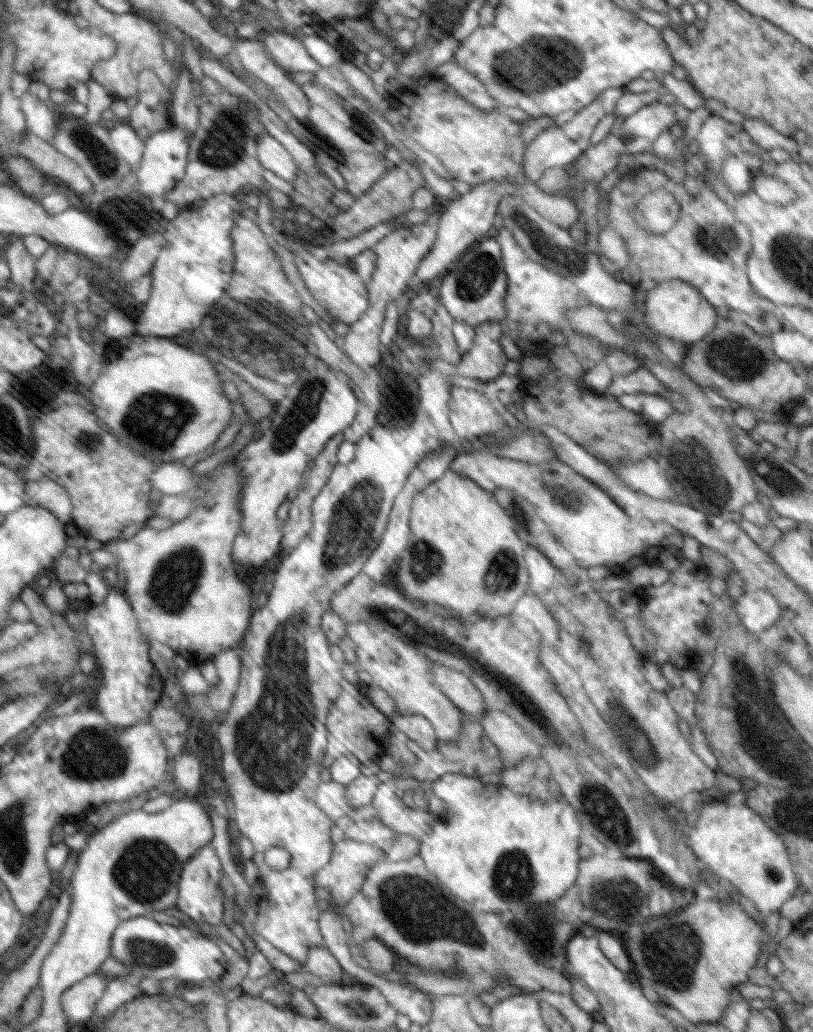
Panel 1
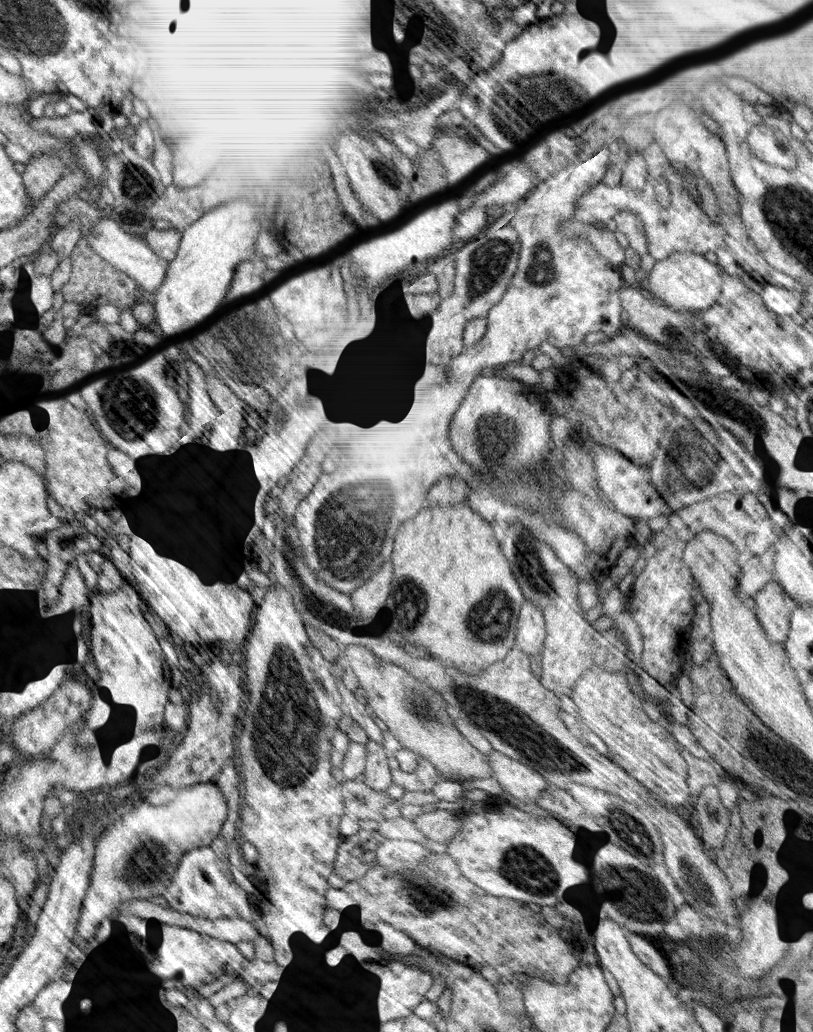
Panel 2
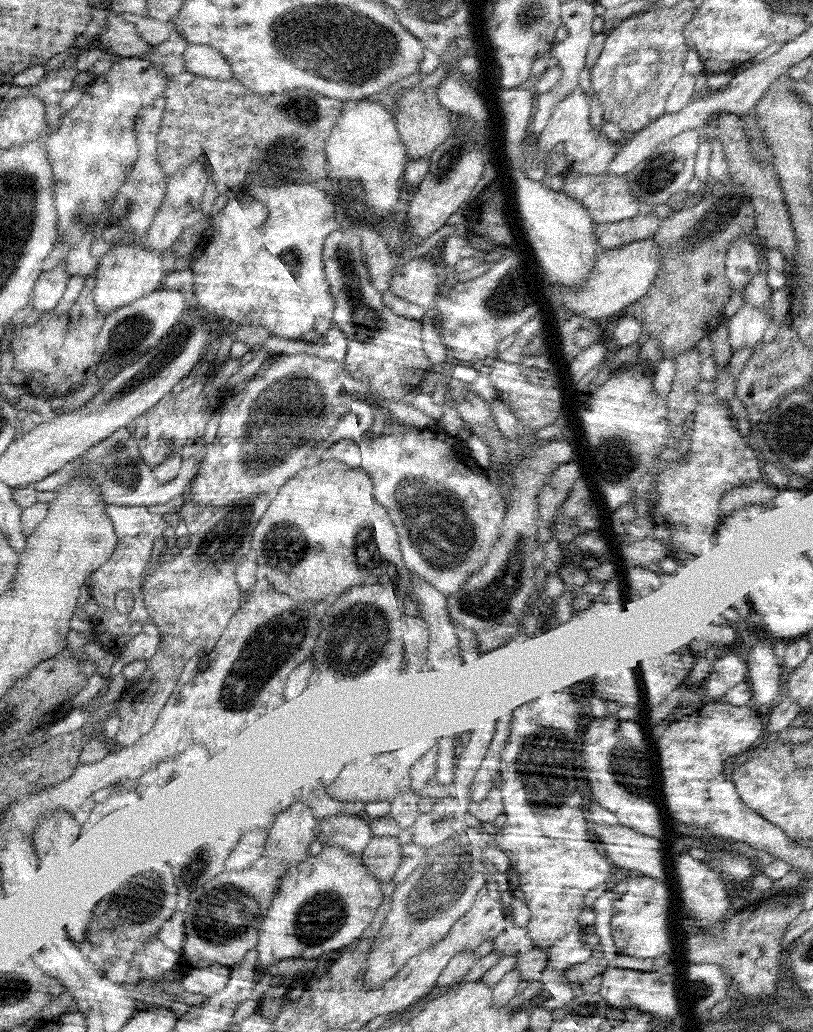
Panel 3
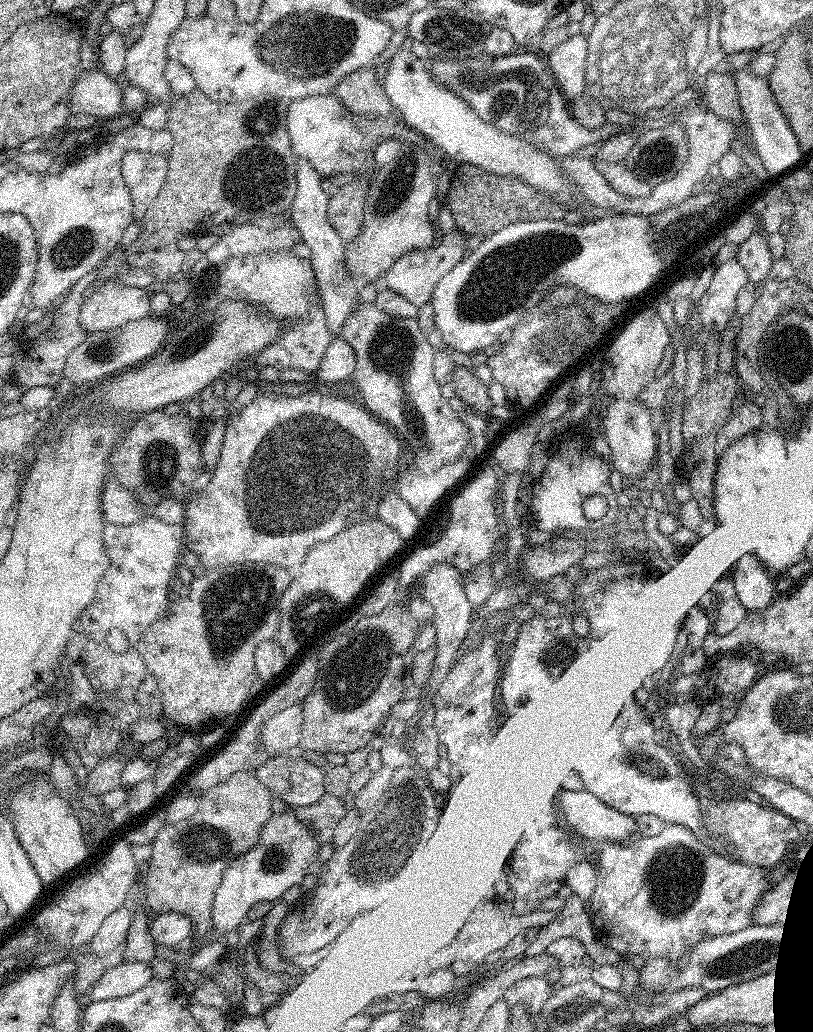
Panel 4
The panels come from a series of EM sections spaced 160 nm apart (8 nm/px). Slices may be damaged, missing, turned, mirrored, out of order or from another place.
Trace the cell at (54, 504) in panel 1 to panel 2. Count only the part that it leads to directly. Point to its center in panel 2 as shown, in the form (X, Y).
(26, 449)

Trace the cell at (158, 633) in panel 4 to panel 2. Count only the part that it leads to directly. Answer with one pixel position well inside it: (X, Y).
(570, 647)

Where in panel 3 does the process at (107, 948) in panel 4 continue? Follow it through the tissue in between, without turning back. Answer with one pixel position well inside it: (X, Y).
(156, 958)

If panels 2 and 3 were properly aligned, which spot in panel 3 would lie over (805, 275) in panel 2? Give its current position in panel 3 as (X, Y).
(10, 269)

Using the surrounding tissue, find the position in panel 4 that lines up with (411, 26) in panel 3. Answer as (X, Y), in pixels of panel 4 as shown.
(363, 16)

